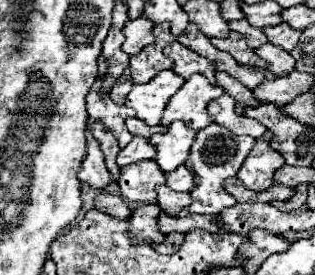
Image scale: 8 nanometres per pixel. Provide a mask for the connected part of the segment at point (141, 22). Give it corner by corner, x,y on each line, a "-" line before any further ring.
138,17
134,21
128,21
124,27
124,35
126,35
124,51
128,55
134,55
146,45
150,45
154,41
152,29
154,29
154,21
150,21
148,17

